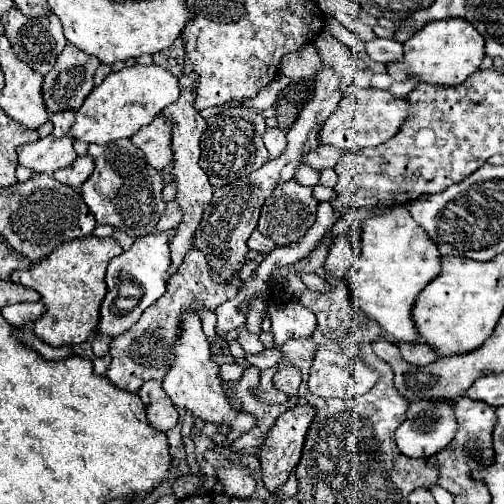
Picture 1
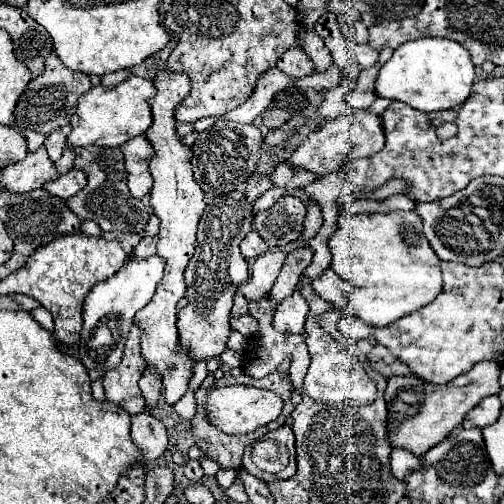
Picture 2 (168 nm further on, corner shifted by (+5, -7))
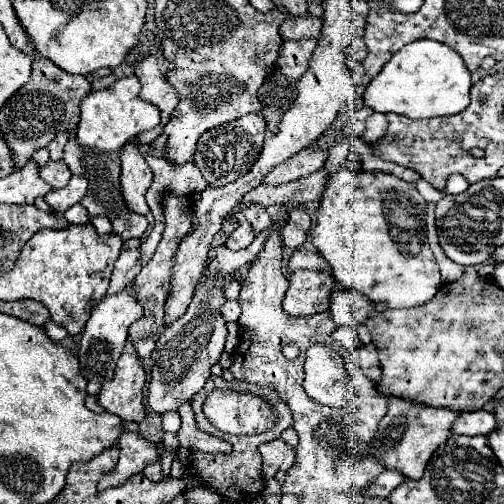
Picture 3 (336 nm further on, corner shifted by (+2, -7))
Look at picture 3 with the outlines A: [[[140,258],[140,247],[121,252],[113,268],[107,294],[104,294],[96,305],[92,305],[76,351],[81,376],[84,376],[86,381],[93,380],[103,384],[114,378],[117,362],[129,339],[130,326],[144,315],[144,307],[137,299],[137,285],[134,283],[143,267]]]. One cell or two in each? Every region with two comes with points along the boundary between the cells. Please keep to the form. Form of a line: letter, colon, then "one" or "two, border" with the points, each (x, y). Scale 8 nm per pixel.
A: two, border (133, 281), (130, 281), (122, 289), (107, 294)

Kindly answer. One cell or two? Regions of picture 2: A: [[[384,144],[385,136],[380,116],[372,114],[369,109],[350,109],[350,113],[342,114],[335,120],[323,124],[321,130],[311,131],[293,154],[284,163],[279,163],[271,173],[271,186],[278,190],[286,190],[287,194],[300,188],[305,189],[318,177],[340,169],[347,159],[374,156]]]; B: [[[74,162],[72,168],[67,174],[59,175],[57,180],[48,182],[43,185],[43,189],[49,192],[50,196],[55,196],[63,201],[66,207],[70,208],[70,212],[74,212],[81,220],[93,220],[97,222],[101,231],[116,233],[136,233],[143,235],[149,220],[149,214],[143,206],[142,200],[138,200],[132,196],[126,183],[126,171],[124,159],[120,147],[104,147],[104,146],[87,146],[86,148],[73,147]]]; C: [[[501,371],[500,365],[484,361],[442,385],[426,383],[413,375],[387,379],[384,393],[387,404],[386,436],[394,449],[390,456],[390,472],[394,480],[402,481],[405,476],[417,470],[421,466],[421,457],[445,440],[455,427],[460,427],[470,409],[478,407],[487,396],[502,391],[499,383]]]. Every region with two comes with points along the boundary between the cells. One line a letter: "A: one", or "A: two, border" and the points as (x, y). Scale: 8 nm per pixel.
A: two, border (284, 163), (290, 167), (299, 167), (302, 170), (311, 171), (317, 177)
B: two, border (74, 168), (80, 169), (85, 174), (86, 183), (74, 195), (63, 201)
C: two, border (394, 449), (402, 447), (420, 457)

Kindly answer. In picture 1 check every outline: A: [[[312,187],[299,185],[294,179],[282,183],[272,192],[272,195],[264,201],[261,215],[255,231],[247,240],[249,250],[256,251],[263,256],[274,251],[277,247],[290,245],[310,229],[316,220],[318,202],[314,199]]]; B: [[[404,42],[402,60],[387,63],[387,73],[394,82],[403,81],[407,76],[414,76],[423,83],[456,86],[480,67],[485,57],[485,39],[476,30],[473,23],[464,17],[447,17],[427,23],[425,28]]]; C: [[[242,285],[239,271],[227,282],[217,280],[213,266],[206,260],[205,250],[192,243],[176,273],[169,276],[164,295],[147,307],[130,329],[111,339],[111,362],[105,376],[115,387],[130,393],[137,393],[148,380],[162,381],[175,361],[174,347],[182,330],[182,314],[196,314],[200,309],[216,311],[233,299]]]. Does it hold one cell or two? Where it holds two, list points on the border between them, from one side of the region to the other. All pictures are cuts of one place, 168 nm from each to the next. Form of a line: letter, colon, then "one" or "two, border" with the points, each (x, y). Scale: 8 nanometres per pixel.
A: two, border (256, 228), (267, 236), (277, 245)
B: one
C: one

